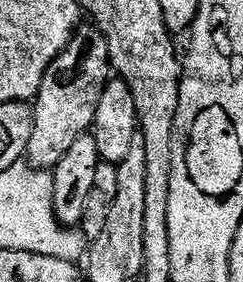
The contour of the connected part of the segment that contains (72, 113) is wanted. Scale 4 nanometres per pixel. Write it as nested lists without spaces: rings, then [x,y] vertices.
[[[79,26],[66,50],[59,53],[46,71],[38,97],[33,100],[32,141],[28,141],[26,150],[26,159],[31,167],[53,169],[62,160],[64,153],[76,145],[79,137],[93,128],[96,105],[100,105],[100,93],[104,93],[111,78],[108,41],[97,27]]]

